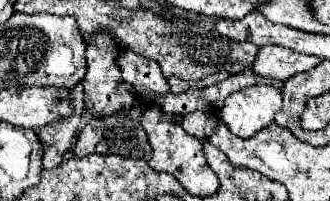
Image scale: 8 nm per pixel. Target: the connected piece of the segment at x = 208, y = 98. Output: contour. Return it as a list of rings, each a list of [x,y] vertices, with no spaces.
[[[245,68],[243,72],[233,74],[227,80],[223,80],[215,86],[209,86],[205,90],[187,90],[187,92],[177,94],[177,96],[173,92],[169,92],[161,98],[153,96],[151,102],[159,102],[163,106],[163,112],[167,112],[167,114],[185,116],[187,112],[195,112],[195,110],[219,114],[219,110],[223,108],[223,102],[229,94],[243,90],[243,88],[249,88],[249,86],[257,86],[257,84],[267,84],[267,86],[273,86],[277,90],[283,90],[281,80],[263,78],[263,76],[257,76],[253,72],[253,68]]]

